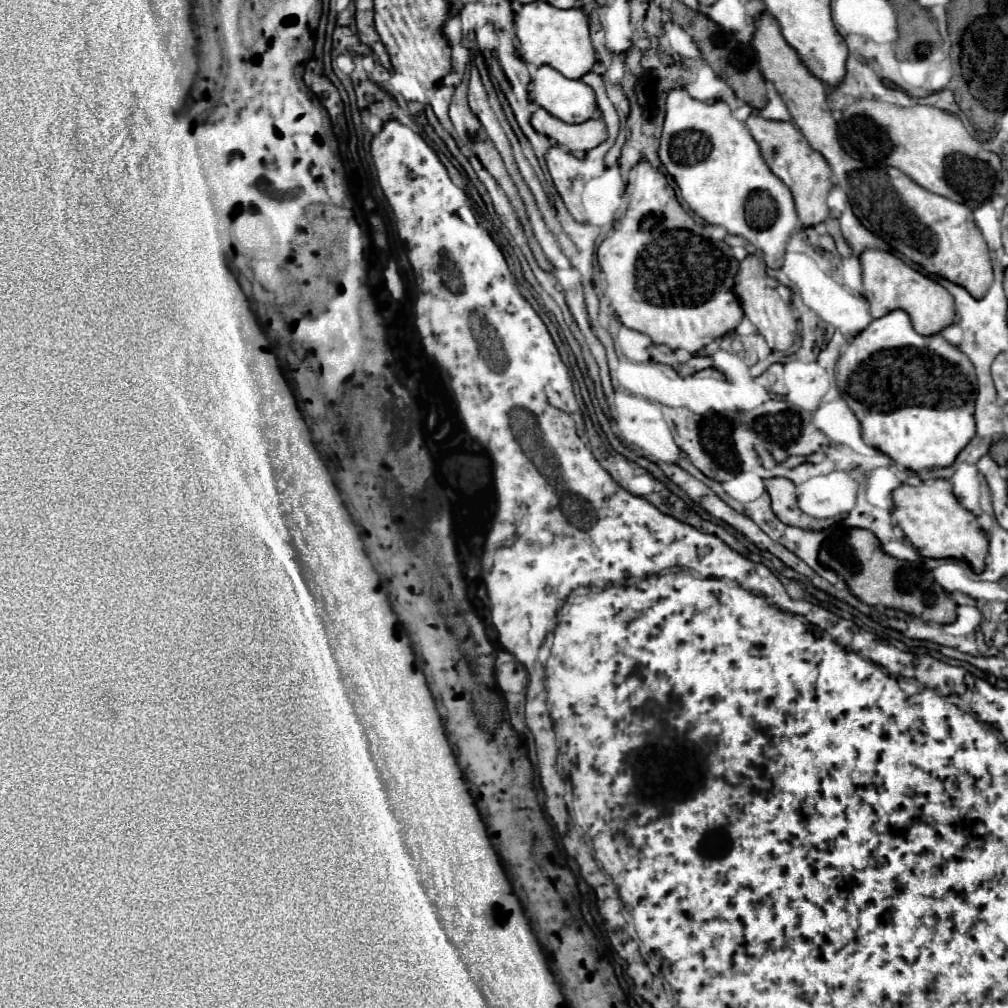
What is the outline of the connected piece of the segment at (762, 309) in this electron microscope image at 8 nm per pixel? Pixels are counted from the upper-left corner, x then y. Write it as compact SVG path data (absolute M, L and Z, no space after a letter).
M748 255L740 263L734 291L736 291L738 299L740 299L744 315L756 325L758 333L766 339L770 349L774 349L774 351L788 351L792 347L792 343L794 343L798 321L796 321L794 313L792 313L790 305L786 305L782 301L782 297L772 287L768 287L768 283L766 283L766 265L756 255Z

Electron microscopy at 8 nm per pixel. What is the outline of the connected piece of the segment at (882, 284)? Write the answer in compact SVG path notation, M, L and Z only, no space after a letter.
M876 249L864 251L860 255L860 265L864 279L864 297L870 303L870 315L874 319L884 317L894 309L902 309L910 315L914 329L926 337L936 335L948 325L952 325L956 315L954 301L952 295L938 281L918 273L916 269L908 267L904 261L886 251L876 251Z

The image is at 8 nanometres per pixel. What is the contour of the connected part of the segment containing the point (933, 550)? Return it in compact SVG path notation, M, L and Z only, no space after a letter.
M936 479L918 487L900 485L892 493L892 497L896 505L892 517L922 557L964 559L970 563L974 573L984 571L984 559L988 555L988 537L978 525L976 515L958 503L952 493L952 483L948 479Z

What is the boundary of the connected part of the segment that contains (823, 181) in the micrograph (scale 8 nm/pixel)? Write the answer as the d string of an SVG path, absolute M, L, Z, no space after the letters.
M750 115L746 119L746 127L760 145L760 153L764 161L768 163L770 171L780 177L788 189L794 195L798 219L804 227L814 227L830 217L830 209L826 205L826 197L832 189L832 169L822 153L810 147L810 143L804 139L800 129L796 129L794 123L782 123L782 121L770 121L760 115Z

